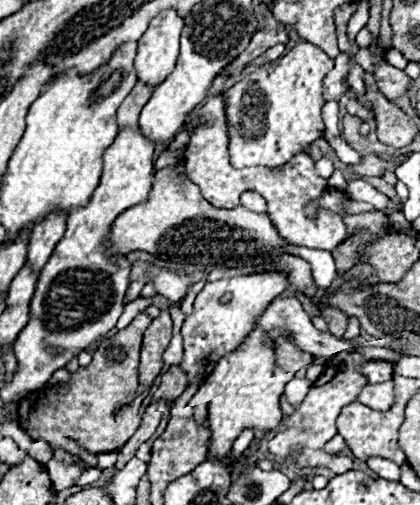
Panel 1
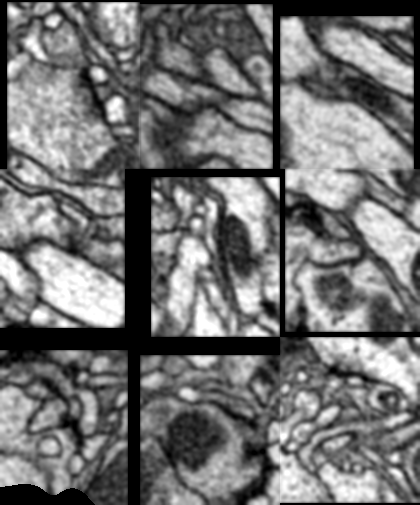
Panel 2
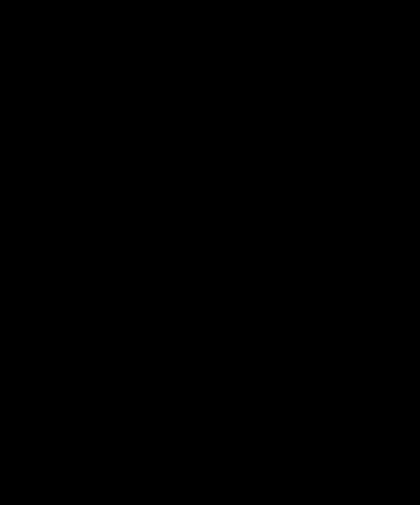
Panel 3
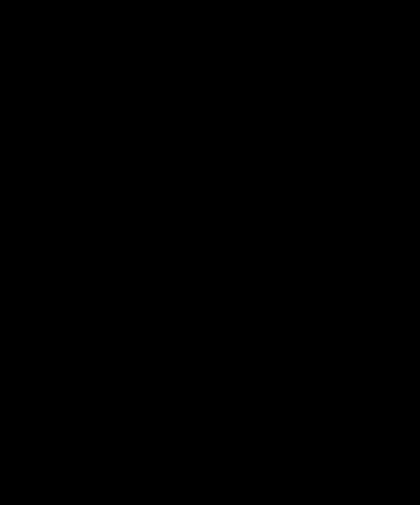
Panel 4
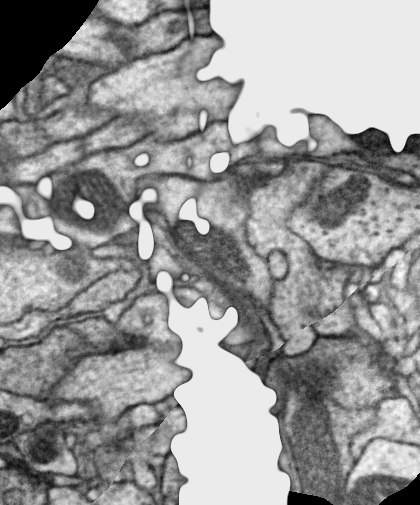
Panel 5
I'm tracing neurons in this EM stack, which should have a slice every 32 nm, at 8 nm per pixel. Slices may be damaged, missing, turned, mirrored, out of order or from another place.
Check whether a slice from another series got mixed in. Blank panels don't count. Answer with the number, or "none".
none

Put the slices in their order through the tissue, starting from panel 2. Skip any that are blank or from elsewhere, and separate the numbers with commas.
2, 5, 1

